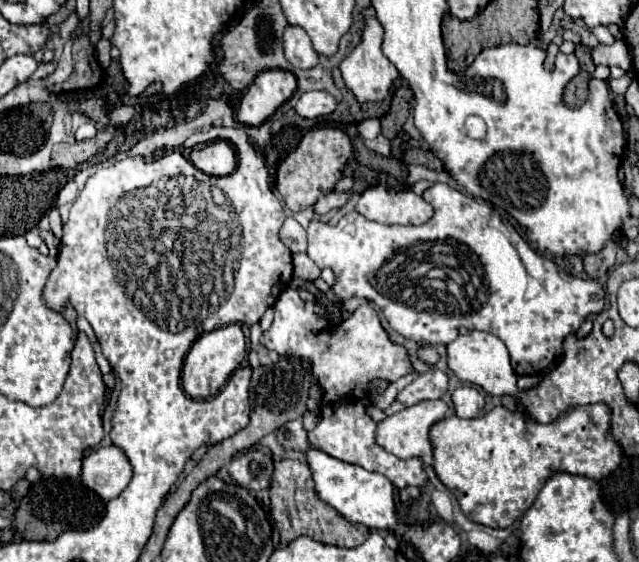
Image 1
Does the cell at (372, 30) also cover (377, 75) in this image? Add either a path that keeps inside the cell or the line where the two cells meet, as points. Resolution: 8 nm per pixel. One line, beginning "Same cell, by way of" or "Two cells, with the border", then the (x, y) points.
Same cell, by way of (369, 70)

